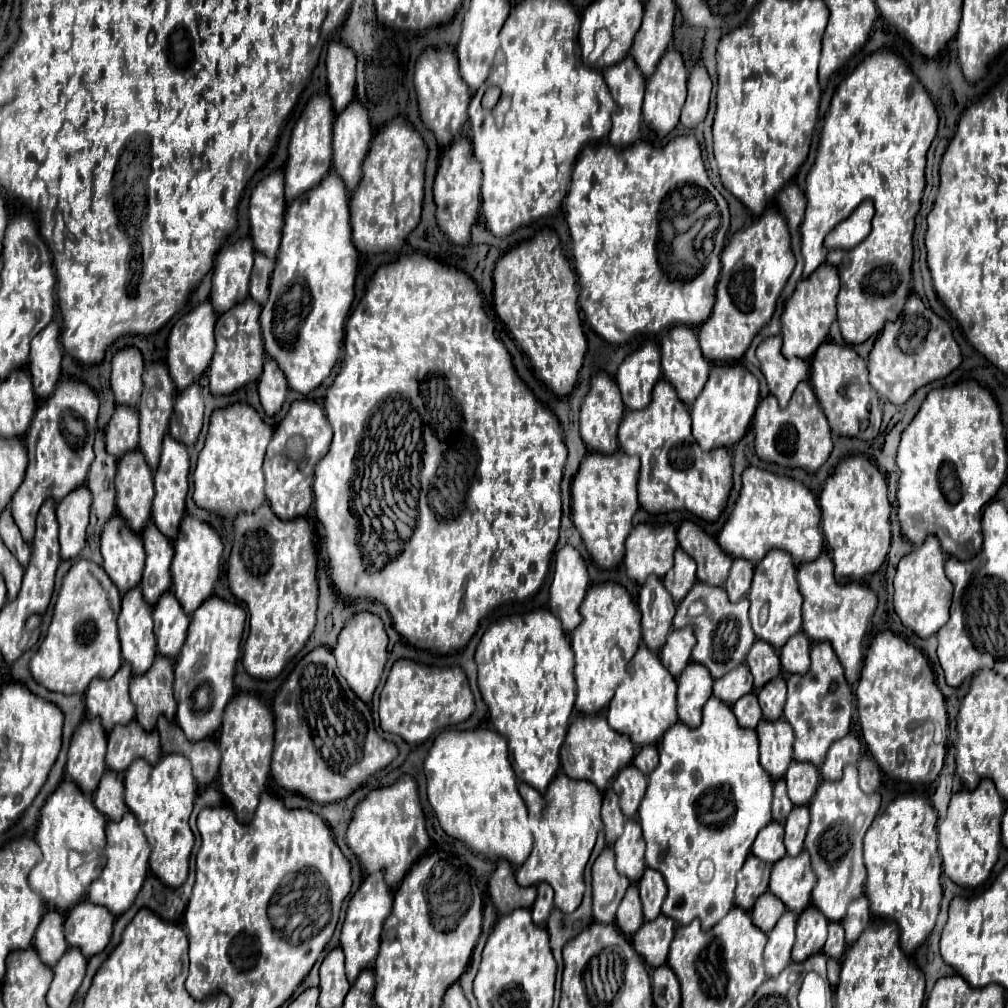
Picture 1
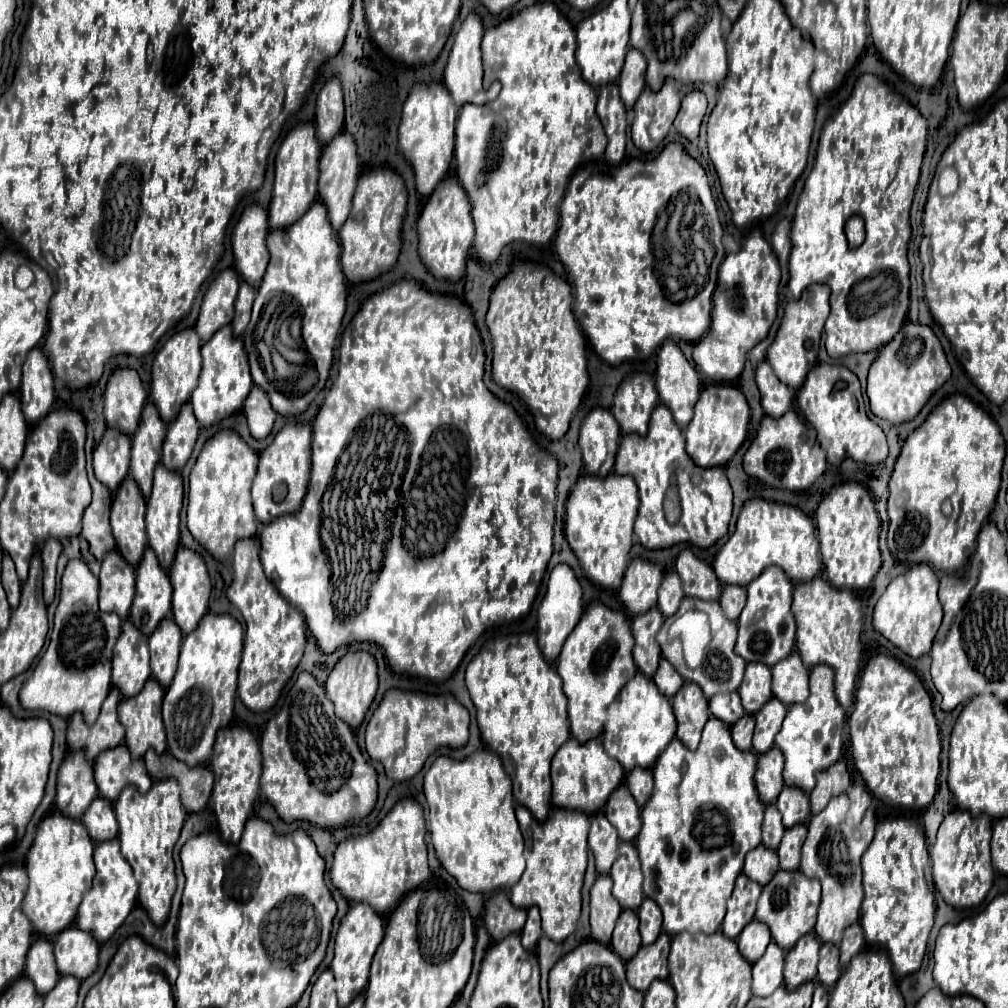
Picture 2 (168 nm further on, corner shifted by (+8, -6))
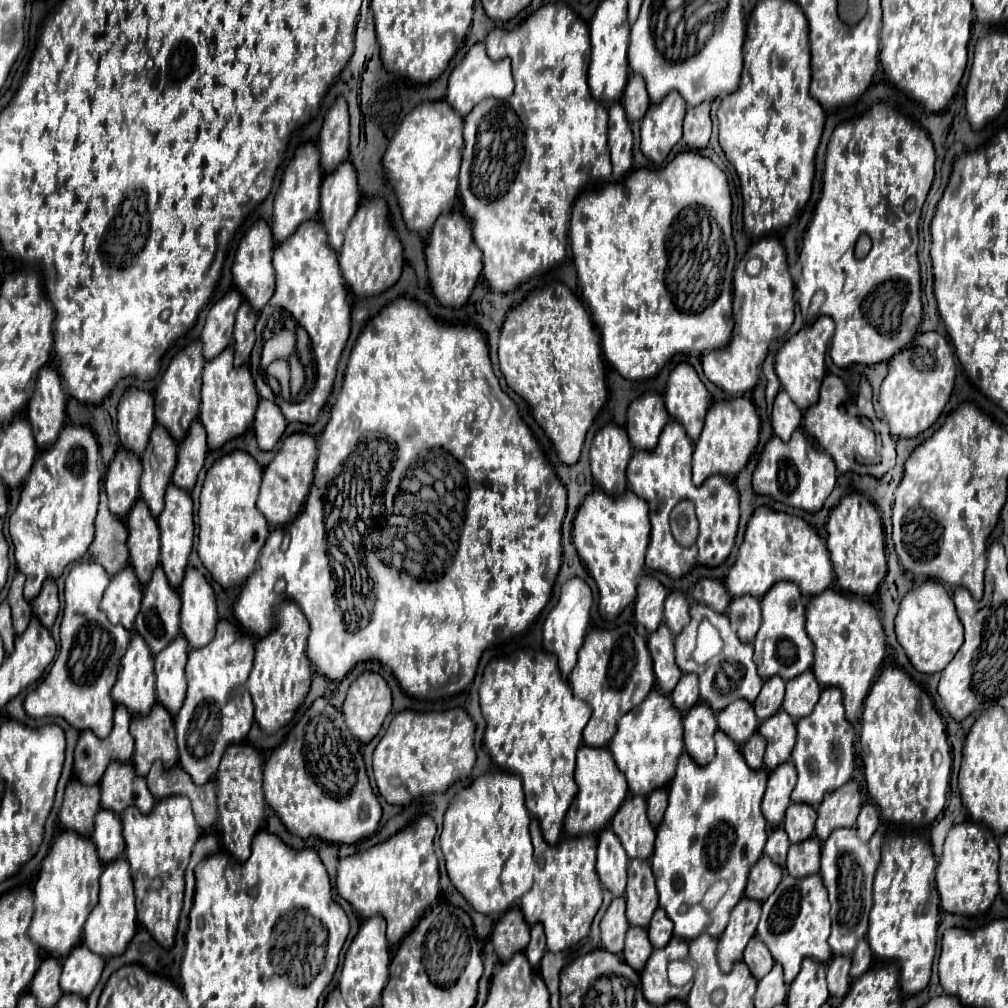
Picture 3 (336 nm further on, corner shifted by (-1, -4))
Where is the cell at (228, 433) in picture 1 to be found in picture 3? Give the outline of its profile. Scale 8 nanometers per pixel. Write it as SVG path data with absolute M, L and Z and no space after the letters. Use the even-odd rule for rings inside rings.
M233 450L219 458L207 472L205 484L201 490L199 504L199 558L205 568L211 572L213 580L221 586L241 584L251 570L255 570L255 562L259 560L259 550L263 550L263 542L269 534L269 524L259 514L255 502L261 486L263 468L257 460L243 450Z

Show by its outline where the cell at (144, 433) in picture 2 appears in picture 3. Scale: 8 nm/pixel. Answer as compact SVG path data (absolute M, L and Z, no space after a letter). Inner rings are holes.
M157 424L151 432L147 450L141 454L143 476L141 476L141 496L147 502L153 516L163 510L165 488L171 482L171 474L177 460L177 442L171 438L165 426Z

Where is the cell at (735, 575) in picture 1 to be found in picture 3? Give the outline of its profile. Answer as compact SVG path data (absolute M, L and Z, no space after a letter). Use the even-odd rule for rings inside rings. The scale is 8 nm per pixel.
M733 598L731 606L727 608L731 618L731 626L739 634L743 642L751 642L761 622L761 608L757 598Z

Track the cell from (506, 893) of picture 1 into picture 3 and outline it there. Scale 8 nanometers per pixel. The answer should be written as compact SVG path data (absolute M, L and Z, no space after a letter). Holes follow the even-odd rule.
M513 906L497 920L491 942L501 962L507 962L519 950L525 950L525 946L529 944L529 930L531 926L527 924L519 906Z

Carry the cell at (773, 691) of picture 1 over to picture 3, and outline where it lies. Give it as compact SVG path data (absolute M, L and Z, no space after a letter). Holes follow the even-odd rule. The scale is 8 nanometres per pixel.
M779 710L777 714L761 722L759 732L767 740L763 760L765 760L765 768L771 772L779 764L787 762L791 756L791 750L795 744L795 720L785 710Z

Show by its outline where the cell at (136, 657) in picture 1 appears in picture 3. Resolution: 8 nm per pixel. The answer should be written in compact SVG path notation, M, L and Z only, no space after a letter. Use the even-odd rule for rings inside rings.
M139 634L131 638L111 694L117 704L127 706L133 714L147 714L157 700L153 654Z

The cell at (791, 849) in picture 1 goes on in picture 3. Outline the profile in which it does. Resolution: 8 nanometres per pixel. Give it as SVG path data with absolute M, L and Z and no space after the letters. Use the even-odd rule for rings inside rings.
M811 836L799 846L791 846L787 852L787 872L795 878L805 878L819 872L819 838Z

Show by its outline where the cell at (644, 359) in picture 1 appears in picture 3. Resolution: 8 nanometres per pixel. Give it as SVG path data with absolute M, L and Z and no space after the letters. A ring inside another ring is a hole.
M647 392L633 400L627 410L625 430L631 438L635 450L653 450L657 446L663 426L669 422L667 408L663 406L663 396L657 392Z

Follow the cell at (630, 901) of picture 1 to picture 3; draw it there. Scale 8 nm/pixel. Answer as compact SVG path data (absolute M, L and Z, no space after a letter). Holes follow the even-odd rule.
M631 926L629 932L627 932L625 950L623 950L625 962L633 970L641 972L643 966L645 966L645 962L647 962L647 958L651 956L651 952L653 952L653 946L651 946L651 942L647 938L647 930L641 928L641 926Z

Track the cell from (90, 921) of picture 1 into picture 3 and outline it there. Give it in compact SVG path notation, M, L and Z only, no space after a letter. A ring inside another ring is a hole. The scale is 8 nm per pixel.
M79 944L67 958L63 958L63 974L61 974L61 990L79 994L87 998L97 986L105 968L105 958L99 954L91 954L87 946Z

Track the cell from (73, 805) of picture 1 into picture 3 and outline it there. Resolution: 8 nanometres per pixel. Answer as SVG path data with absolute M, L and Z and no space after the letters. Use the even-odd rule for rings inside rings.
M63 830L51 844L51 850L47 854L47 858L41 862L41 870L39 870L39 878L35 882L35 914L29 926L29 936L31 940L45 950L51 956L63 958L69 954L69 950L73 946L77 946L81 942L81 930L83 924L87 920L87 916L91 914L91 910L95 910L95 902L99 896L99 874L103 870L103 864L97 856L97 848L93 844L91 838L83 838L81 834L71 834L71 830Z

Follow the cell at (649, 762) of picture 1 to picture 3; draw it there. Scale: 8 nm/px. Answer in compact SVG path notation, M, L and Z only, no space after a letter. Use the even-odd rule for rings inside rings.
M653 790L649 796L647 796L647 814L649 814L649 820L653 826L657 826L665 814L665 808L667 808L667 792L665 790Z

